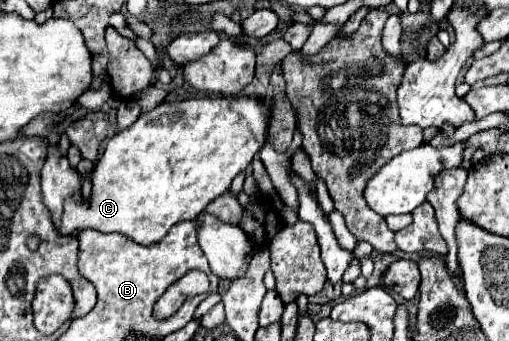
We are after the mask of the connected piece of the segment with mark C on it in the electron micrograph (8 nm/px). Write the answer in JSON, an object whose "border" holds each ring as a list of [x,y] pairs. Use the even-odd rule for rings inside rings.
{"border":[[[189,98],[159,104],[155,110],[141,114],[133,126],[117,132],[107,142],[103,156],[87,176],[93,186],[91,196],[81,196],[79,200],[69,196],[65,200],[59,234],[69,236],[75,230],[83,232],[93,228],[105,234],[117,232],[141,246],[159,242],[171,226],[181,220],[195,220],[213,198],[229,190],[233,178],[247,168],[265,144],[267,120],[269,104],[257,98]]]}

